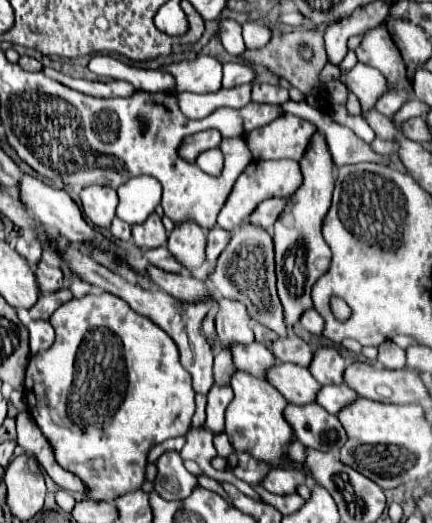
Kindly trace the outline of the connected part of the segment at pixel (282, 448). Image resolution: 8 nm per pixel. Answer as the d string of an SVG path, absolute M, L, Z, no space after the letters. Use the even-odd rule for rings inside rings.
M236 372L232 376L230 386L234 390L234 400L226 408L224 432L228 434L234 452L248 452L254 460L260 460L270 466L270 472L262 480L262 486L268 492L296 494L296 488L306 482L306 476L300 470L292 470L292 466L288 466L288 458L284 458L288 456L288 444L294 440L294 430L284 418L284 408L288 406L288 402L270 382L262 378L252 378L244 372Z

